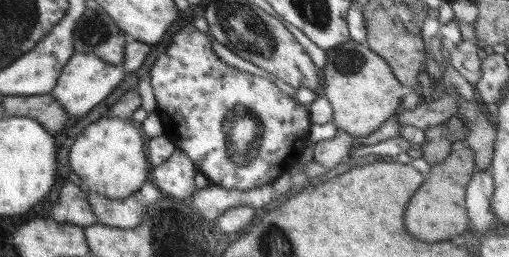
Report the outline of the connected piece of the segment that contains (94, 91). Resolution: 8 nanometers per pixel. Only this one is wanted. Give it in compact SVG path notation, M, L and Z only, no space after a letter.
M78 53L67 61L55 87L49 93L67 110L69 117L86 115L97 103L105 100L108 95L123 81L126 72L120 65L103 62L95 54Z

